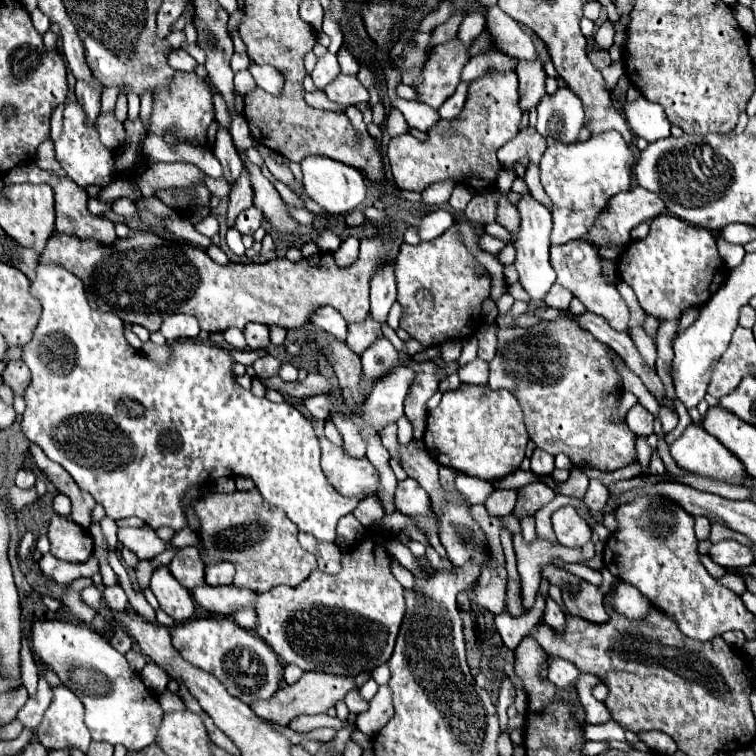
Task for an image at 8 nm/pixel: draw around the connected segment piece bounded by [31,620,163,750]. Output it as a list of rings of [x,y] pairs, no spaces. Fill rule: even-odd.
[[[35,620],[31,628],[31,650],[79,696],[85,706],[85,724],[95,742],[123,744],[127,750],[143,750],[153,744],[163,718],[157,698],[147,690],[139,674],[127,666],[125,656],[95,630],[85,624],[61,620]]]

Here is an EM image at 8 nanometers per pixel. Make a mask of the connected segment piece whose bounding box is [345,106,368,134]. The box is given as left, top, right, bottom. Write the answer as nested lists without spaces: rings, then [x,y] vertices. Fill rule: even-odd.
[[[351,106],[351,108],[345,110],[345,114],[349,114],[349,120],[357,131],[362,134],[368,133],[367,126],[365,126],[365,122],[363,122],[363,116],[361,116],[361,110],[357,110],[355,106]]]

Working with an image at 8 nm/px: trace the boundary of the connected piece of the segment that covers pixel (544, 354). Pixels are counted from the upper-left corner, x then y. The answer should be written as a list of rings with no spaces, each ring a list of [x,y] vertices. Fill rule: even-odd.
[[[569,318],[541,322],[531,328],[499,328],[497,356],[489,362],[491,390],[509,390],[521,404],[529,438],[537,448],[557,456],[565,454],[579,468],[617,470],[635,462],[635,434],[617,420],[617,402],[623,394],[621,378],[611,366],[605,346]]]

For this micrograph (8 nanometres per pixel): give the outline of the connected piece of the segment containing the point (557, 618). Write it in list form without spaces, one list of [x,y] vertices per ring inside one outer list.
[[[547,596],[547,606],[545,606],[545,616],[543,616],[543,620],[545,620],[551,628],[555,628],[555,630],[563,630],[565,614],[563,614],[563,610],[559,608],[559,604],[557,604],[551,596]]]

